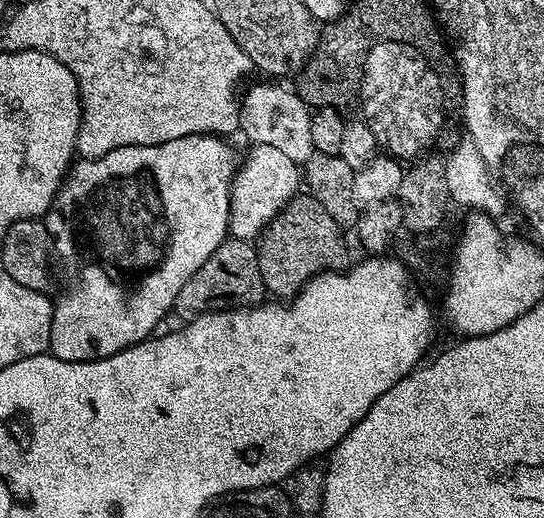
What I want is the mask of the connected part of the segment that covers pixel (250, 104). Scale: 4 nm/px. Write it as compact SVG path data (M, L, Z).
M282 84L274 85L278 86L254 86L243 98L240 98L238 120L241 133L246 133L251 138L249 140L251 143L268 144L268 148L277 148L278 151L284 152L284 156L288 156L288 160L305 164L316 152L312 144L311 107L307 106L302 97L293 89L285 90Z

